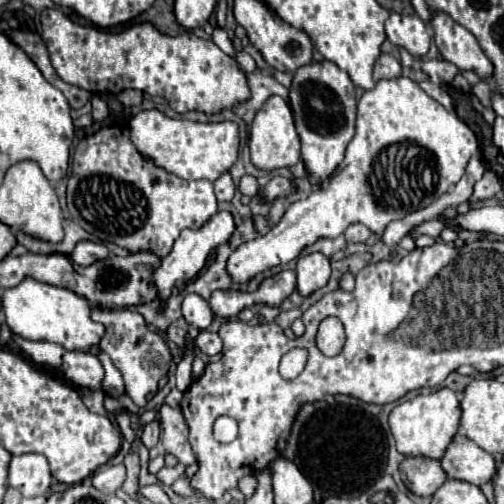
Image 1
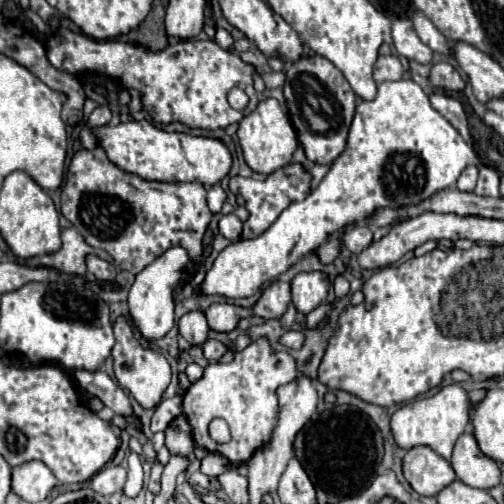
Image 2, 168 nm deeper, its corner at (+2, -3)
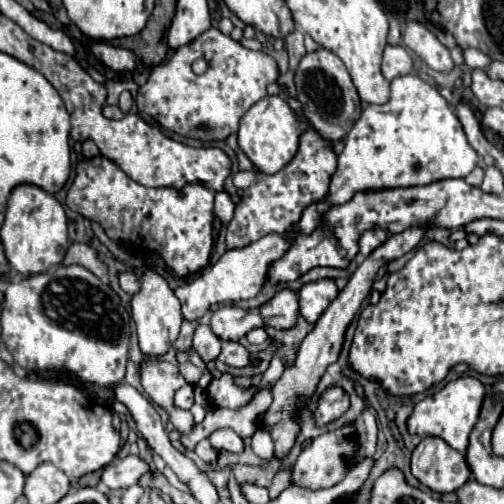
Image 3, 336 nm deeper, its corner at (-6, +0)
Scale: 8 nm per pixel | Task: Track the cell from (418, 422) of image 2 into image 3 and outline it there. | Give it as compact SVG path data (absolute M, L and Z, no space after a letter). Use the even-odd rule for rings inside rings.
M460 377L456 381L450 381L442 391L428 395L426 399L414 405L414 411L406 421L408 433L420 437L440 437L448 441L448 445L452 445L452 449L456 449L458 453L466 453L468 435L476 425L482 399L484 399L484 385L478 379Z

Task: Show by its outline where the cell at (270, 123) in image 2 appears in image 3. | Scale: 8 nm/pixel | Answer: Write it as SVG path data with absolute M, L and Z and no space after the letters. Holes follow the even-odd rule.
M264 97L258 103L254 103L240 121L238 131L238 145L248 155L248 159L254 163L254 167L262 173L276 173L284 169L292 161L292 157L298 151L300 143L300 129L298 119L290 105L282 97Z

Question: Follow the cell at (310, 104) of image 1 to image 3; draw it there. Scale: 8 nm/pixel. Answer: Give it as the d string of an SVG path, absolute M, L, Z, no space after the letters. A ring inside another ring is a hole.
M318 49L314 53L306 53L294 75L296 83L296 99L304 107L304 117L310 127L318 131L318 135L328 143L338 143L346 137L348 129L360 117L360 97L358 91L338 55L328 49Z

